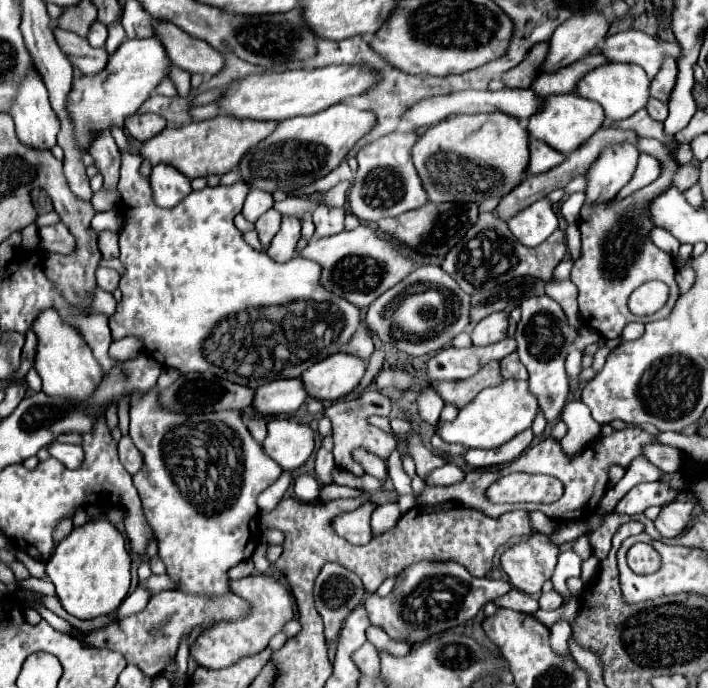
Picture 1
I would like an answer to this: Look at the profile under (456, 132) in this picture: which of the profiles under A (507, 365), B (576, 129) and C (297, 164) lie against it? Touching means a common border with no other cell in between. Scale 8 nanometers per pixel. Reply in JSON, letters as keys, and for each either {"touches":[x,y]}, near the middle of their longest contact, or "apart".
{"A":"apart","B":{"touches":[526,130]},"C":"apart"}

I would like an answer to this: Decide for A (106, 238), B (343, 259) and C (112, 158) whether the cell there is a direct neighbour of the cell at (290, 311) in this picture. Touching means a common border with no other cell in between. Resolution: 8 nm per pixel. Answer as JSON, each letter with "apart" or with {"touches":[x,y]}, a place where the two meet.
{"A":{"touches":[118,245]},"B":{"touches":[324,286]},"C":{"touches":[120,167]}}

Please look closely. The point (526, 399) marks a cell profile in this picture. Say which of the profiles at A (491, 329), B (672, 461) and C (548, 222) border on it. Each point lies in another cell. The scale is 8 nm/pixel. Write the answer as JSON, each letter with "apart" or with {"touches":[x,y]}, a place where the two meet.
{"A":"apart","B":"apart","C":"apart"}

